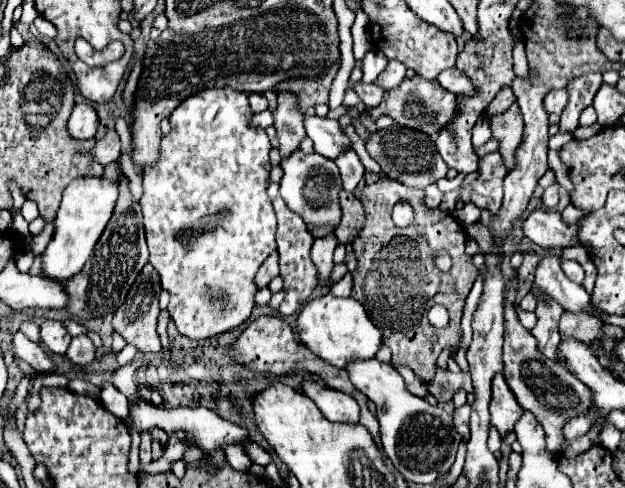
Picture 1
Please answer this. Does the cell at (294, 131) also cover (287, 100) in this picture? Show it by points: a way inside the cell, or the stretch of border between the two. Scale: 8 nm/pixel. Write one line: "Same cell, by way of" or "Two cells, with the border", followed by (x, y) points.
Same cell, by way of (287, 116)

